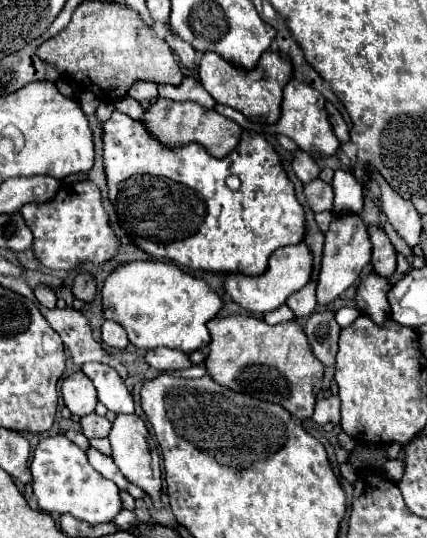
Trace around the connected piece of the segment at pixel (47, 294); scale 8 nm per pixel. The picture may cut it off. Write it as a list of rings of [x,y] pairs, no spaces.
[[[38,285],[36,289],[34,289],[34,295],[36,295],[36,299],[38,299],[38,303],[40,305],[44,305],[44,307],[56,307],[56,293],[48,287],[48,285]]]

